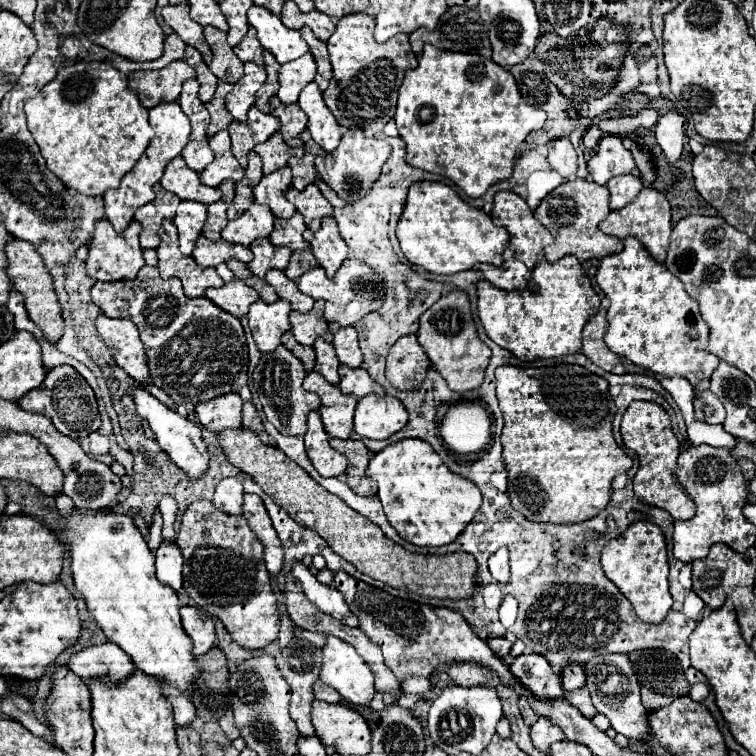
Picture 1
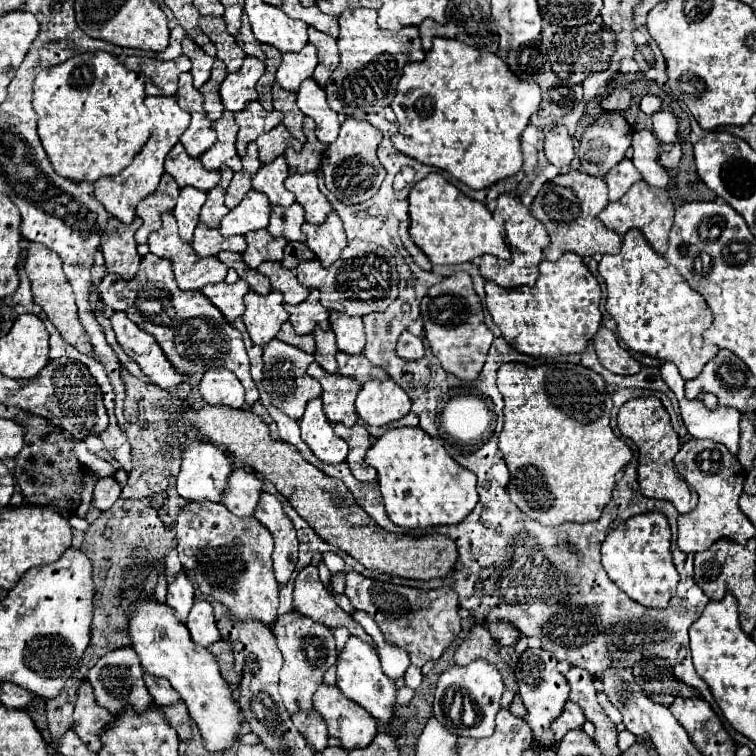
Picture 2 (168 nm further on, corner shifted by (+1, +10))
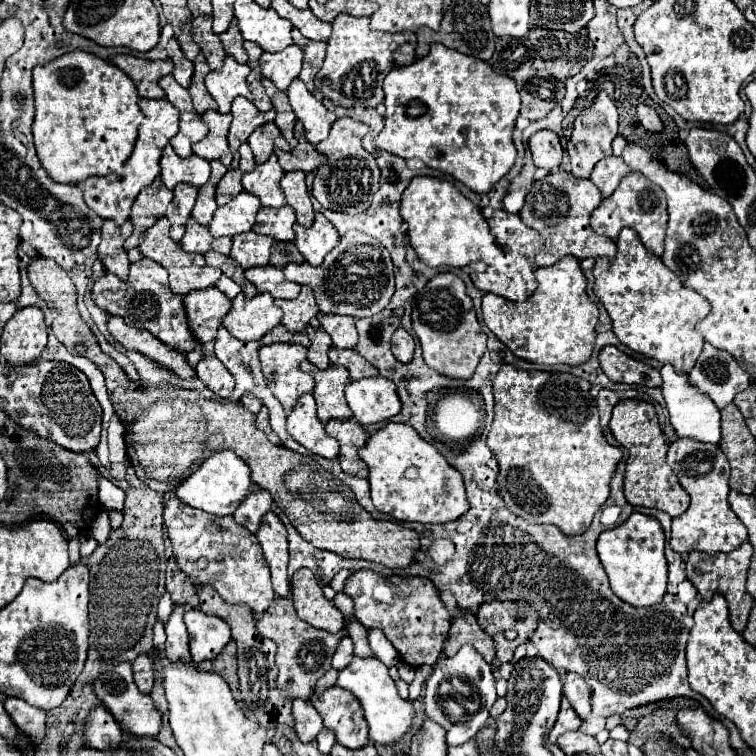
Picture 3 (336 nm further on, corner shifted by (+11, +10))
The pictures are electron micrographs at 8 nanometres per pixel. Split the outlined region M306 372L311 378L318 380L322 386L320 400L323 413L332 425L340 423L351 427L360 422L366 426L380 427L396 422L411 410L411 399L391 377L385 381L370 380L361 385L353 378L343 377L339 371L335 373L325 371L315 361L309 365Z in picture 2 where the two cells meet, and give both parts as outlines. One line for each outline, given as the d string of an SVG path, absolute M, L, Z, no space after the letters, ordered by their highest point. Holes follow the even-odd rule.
M313 362L307 368L307 375L318 380L322 386L323 413L332 422L351 427L359 422L354 403L361 384L349 377L343 377L338 372L329 373L317 362Z
M390 377L361 385L354 407L360 423L380 427L406 416L411 410L411 399Z

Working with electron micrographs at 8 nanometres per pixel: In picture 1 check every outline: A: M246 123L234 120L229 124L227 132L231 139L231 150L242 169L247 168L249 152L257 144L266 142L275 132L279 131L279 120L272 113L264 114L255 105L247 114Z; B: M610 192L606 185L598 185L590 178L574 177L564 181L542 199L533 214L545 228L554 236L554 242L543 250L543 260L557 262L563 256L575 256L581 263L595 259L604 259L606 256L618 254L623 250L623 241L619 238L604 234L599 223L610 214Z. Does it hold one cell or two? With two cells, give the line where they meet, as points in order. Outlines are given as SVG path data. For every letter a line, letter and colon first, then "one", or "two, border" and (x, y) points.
A: one
B: one

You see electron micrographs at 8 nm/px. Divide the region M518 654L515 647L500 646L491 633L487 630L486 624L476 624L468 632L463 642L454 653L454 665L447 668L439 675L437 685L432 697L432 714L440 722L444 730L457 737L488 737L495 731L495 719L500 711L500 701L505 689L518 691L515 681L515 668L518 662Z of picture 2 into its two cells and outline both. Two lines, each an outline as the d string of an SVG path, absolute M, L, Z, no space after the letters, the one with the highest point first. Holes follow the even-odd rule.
M476 624L456 649L454 665L468 666L475 660L486 660L497 668L506 689L517 692L514 672L518 657L515 647L500 646L491 637L486 624Z
M475 660L468 666L452 665L439 675L432 697L432 714L444 730L457 737L488 737L495 731L495 719L505 691L503 679L494 665Z

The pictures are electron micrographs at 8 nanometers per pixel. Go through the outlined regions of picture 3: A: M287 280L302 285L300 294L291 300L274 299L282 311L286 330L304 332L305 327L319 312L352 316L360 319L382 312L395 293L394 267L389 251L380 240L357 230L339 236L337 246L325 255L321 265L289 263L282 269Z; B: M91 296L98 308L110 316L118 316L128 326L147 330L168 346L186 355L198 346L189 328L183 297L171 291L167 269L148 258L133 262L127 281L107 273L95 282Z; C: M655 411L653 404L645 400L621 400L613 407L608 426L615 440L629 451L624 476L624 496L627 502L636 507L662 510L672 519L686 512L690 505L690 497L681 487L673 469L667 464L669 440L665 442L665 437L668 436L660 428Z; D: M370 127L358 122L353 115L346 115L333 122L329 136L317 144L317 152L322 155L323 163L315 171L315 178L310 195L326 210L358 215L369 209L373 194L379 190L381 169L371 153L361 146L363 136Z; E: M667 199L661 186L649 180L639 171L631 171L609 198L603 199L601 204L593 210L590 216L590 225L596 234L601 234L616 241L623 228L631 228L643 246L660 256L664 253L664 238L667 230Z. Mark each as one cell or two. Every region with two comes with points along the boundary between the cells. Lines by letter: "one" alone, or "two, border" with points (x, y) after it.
A: two, border (302, 285), (305, 284), (310, 288), (320, 311)
B: one
C: one
D: one
E: one

